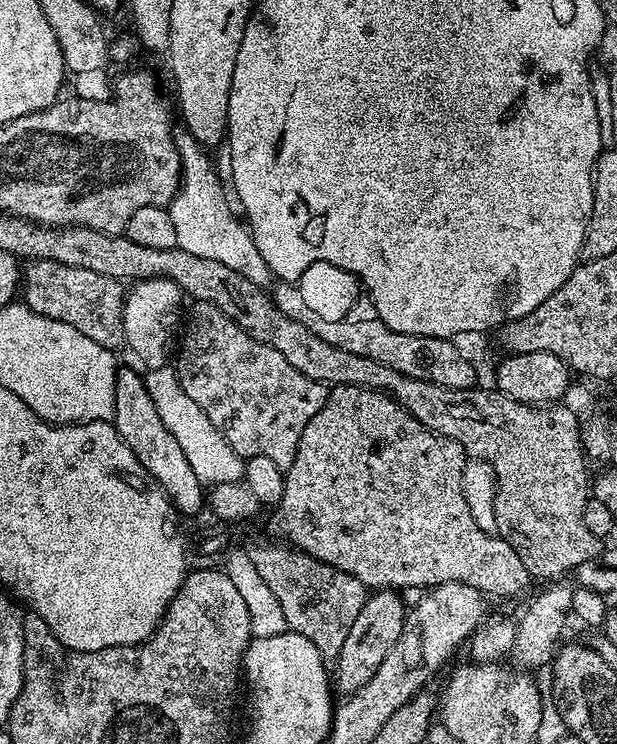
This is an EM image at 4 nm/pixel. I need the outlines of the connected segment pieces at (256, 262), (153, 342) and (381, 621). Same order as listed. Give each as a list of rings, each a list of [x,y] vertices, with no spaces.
[[[185,128],[173,131],[175,148],[179,152],[181,180],[175,198],[168,205],[170,218],[173,219],[174,234],[177,235],[176,247],[186,250],[195,257],[213,259],[224,266],[236,269],[243,277],[255,285],[267,287],[272,275],[262,254],[254,245],[249,227],[232,212],[224,186],[211,162],[204,146]]]
[[[138,280],[127,289],[124,297],[124,338],[127,347],[132,347],[133,354],[144,360],[145,369],[163,368],[169,363],[182,320],[180,300],[180,287],[169,280]]]
[[[376,590],[369,595],[354,626],[350,626],[350,634],[346,634],[346,642],[342,642],[342,654],[334,662],[334,688],[337,693],[351,694],[362,690],[362,686],[374,678],[378,666],[382,666],[382,658],[390,654],[390,646],[398,642],[406,615],[406,603],[400,596],[403,595],[396,590]]]

